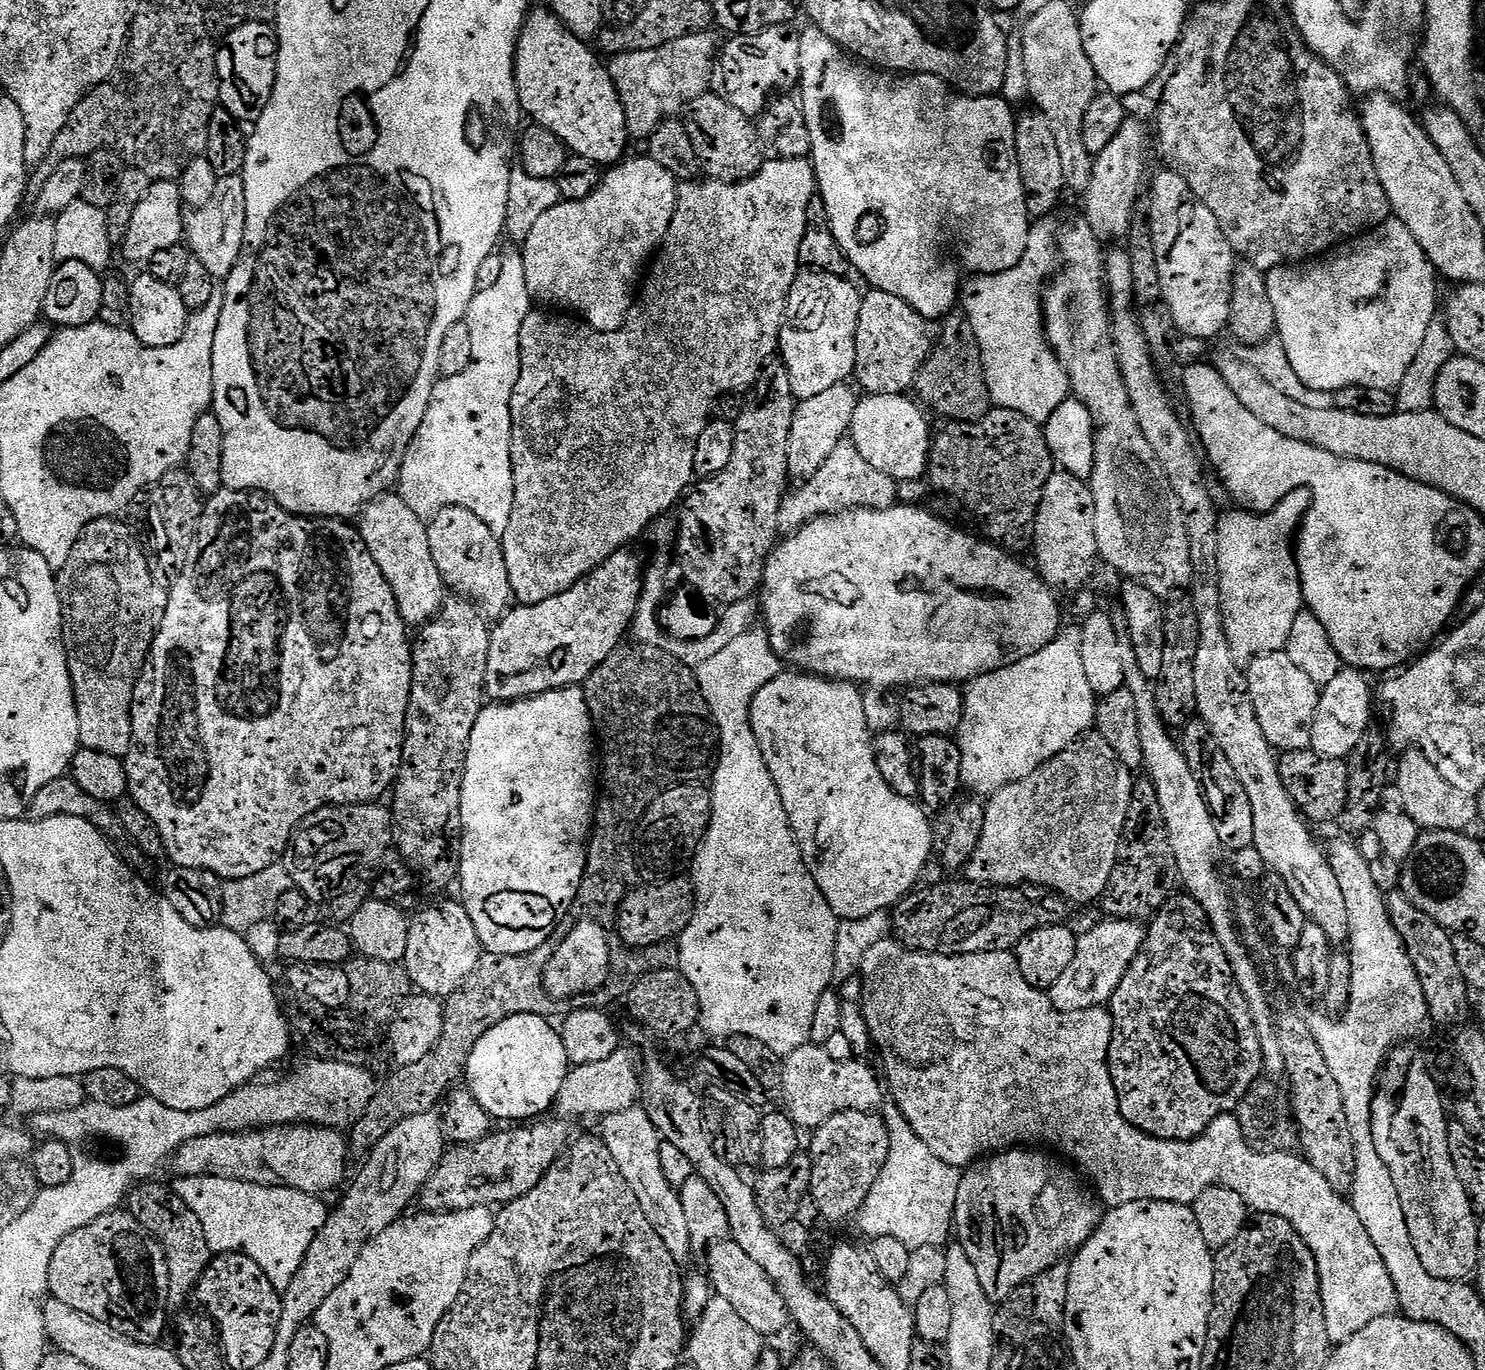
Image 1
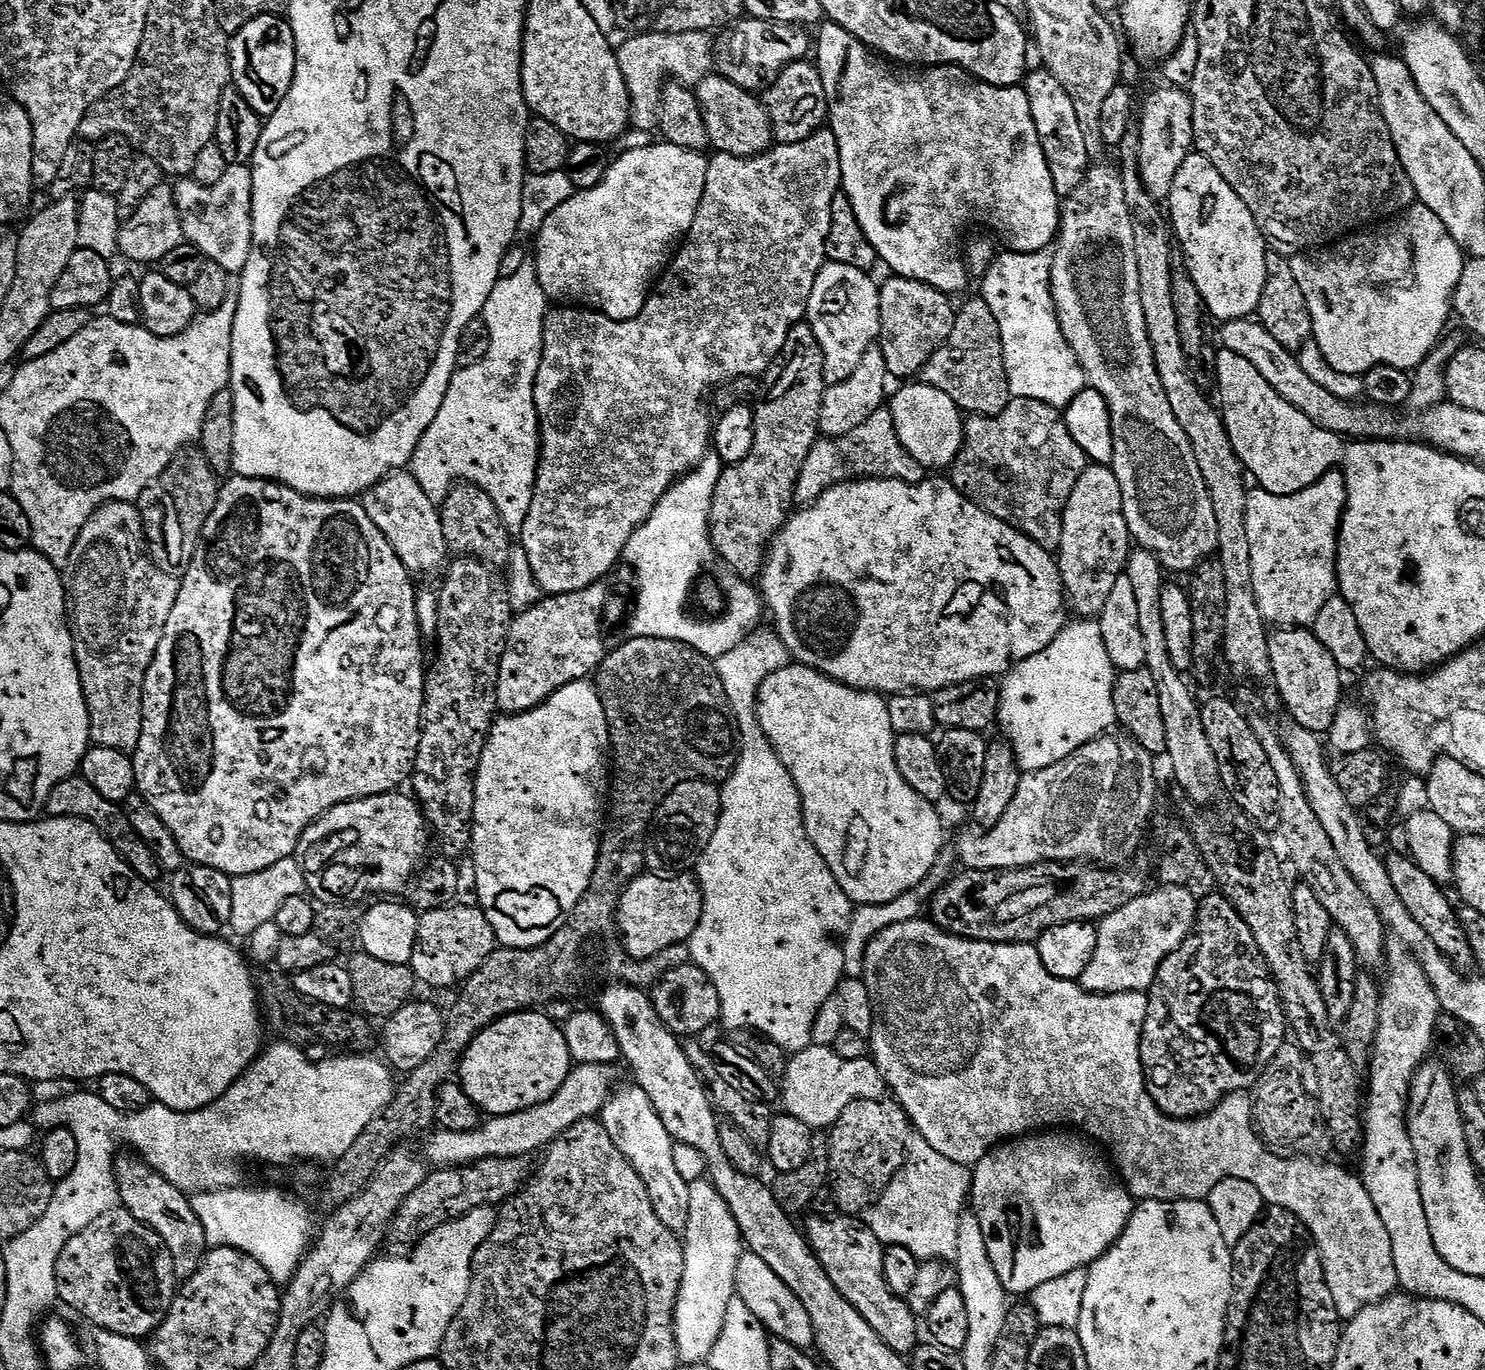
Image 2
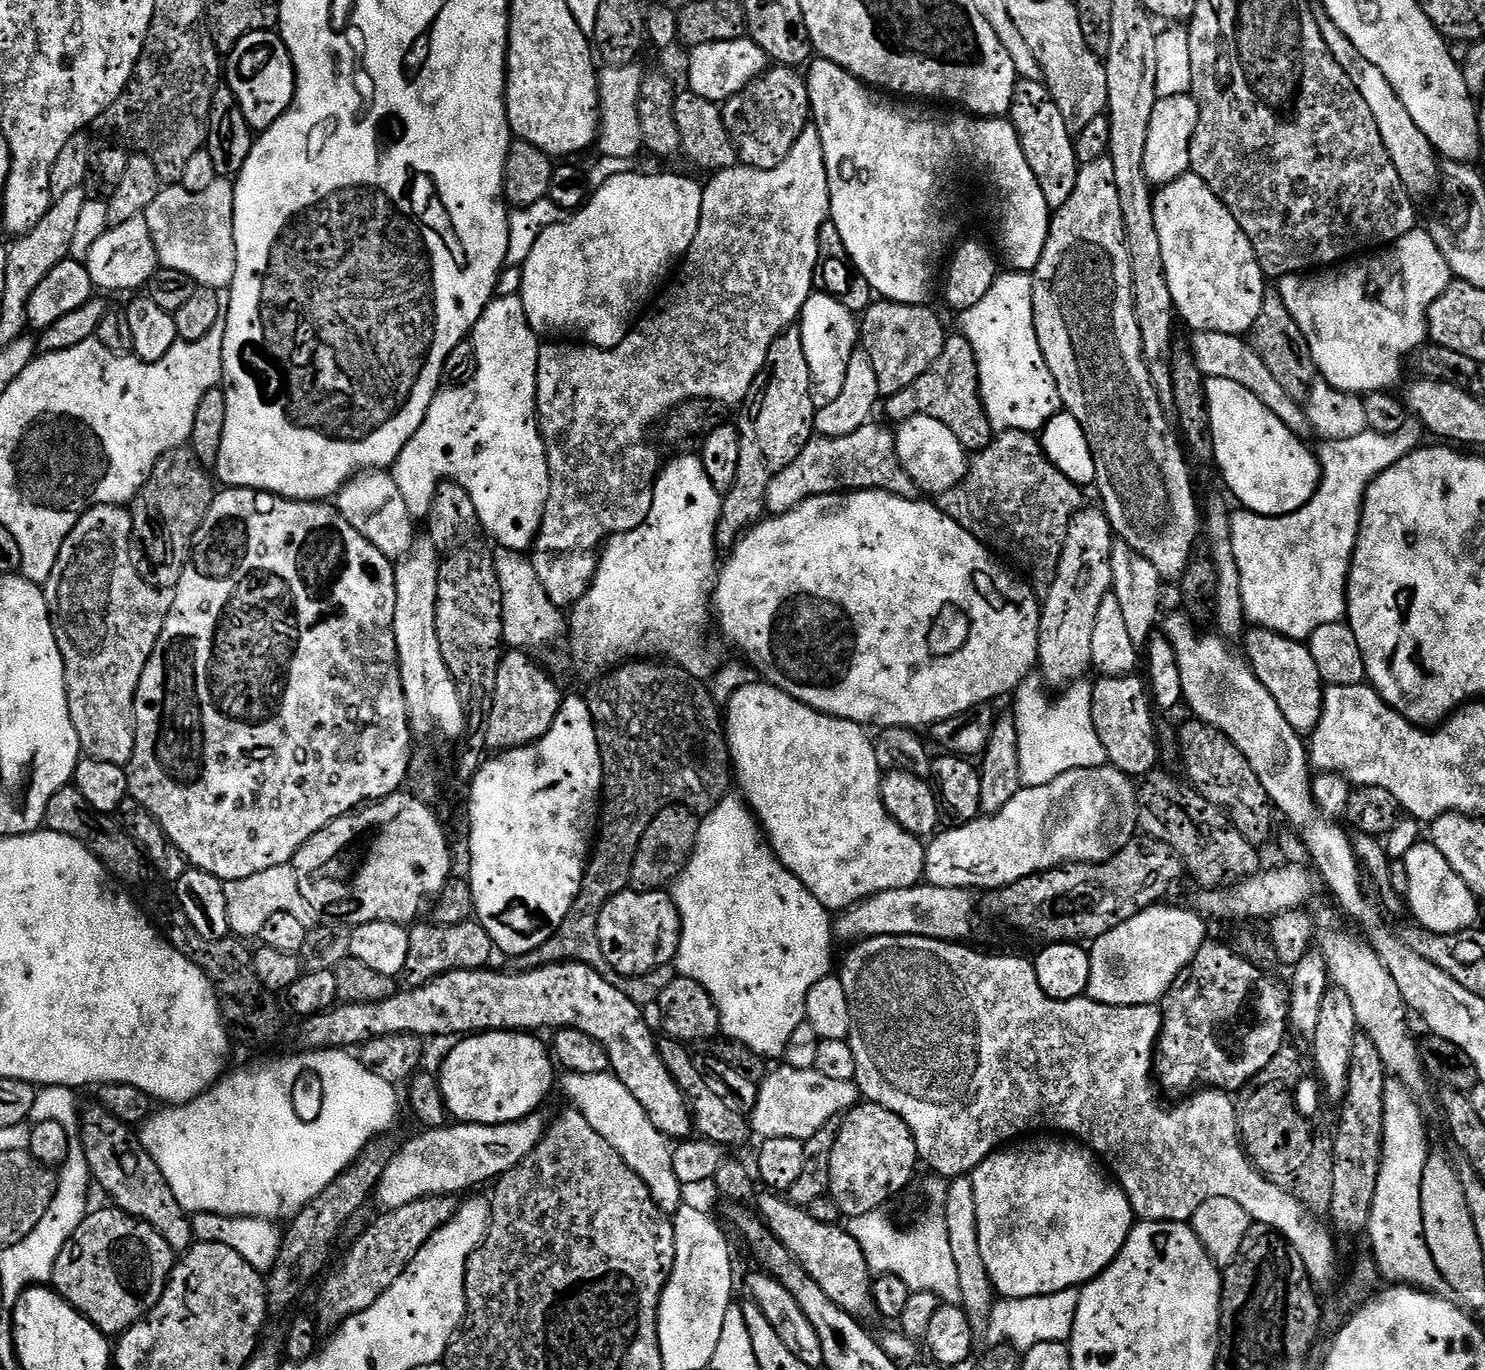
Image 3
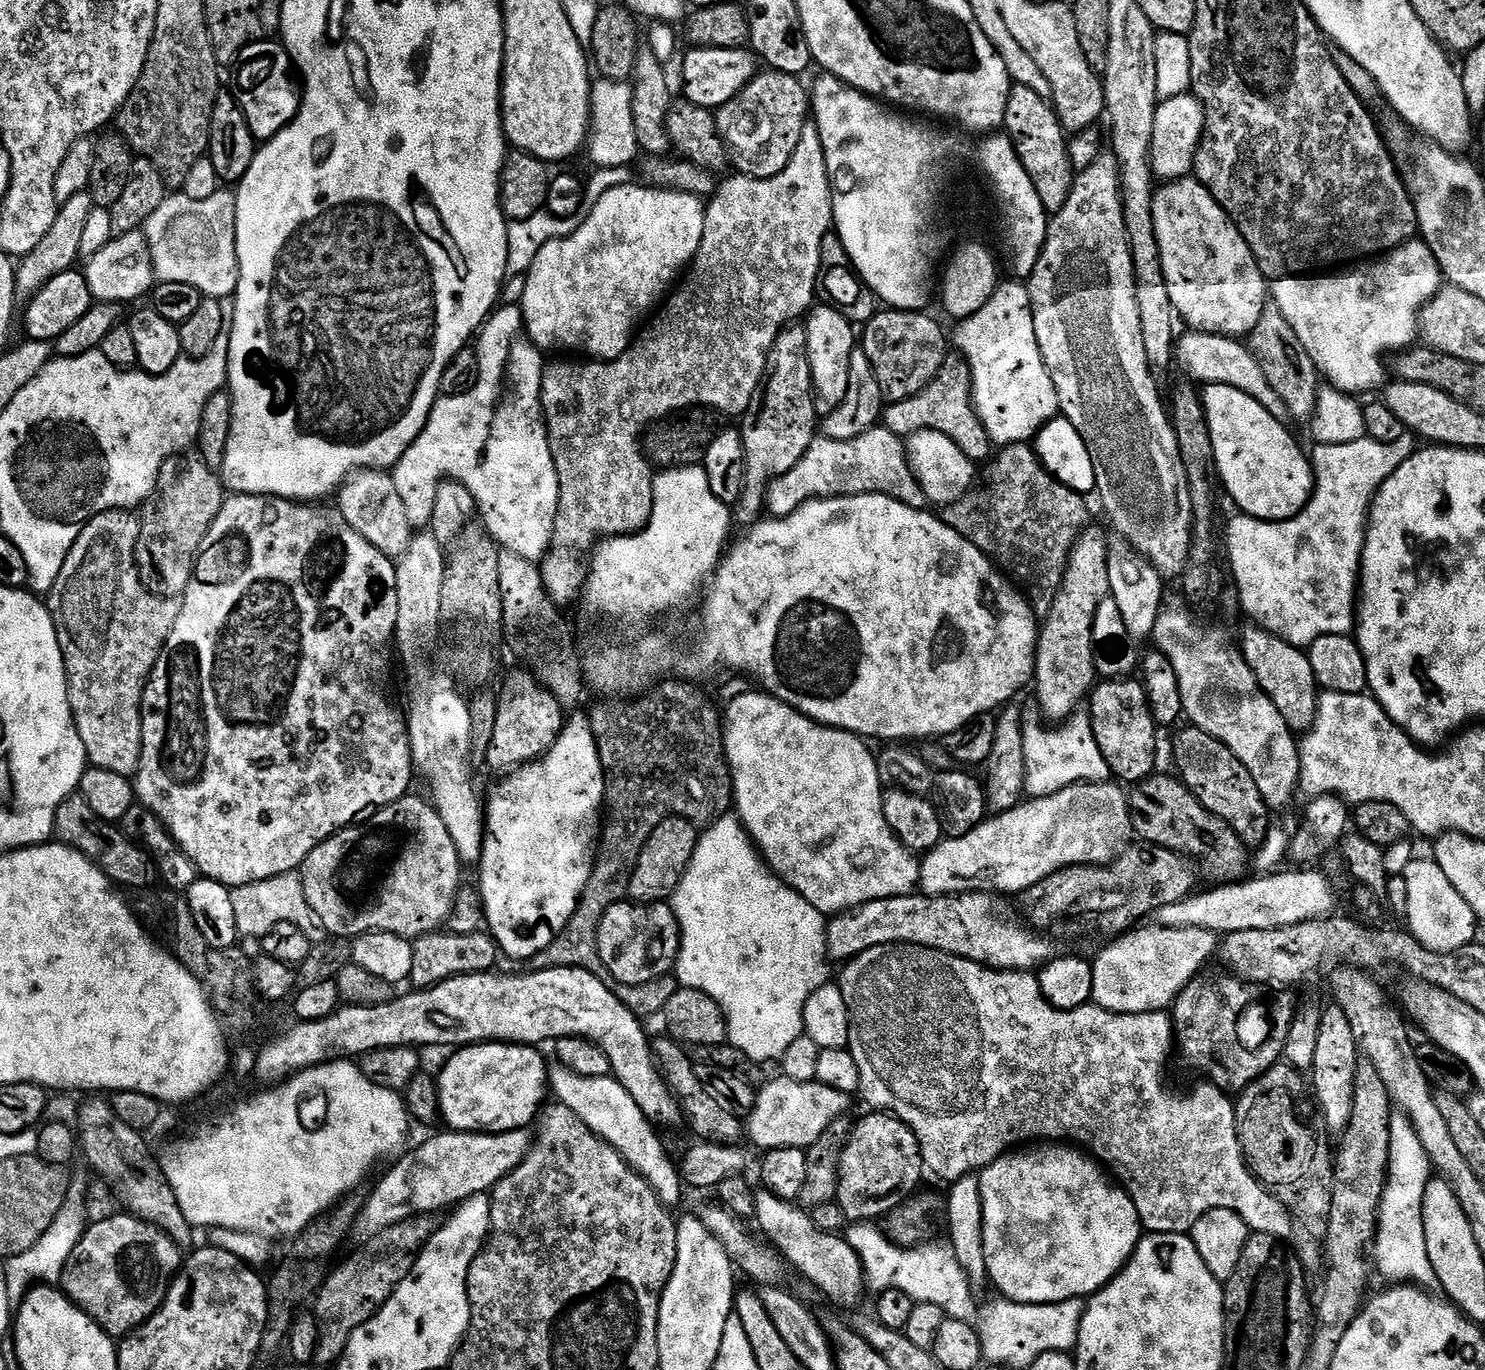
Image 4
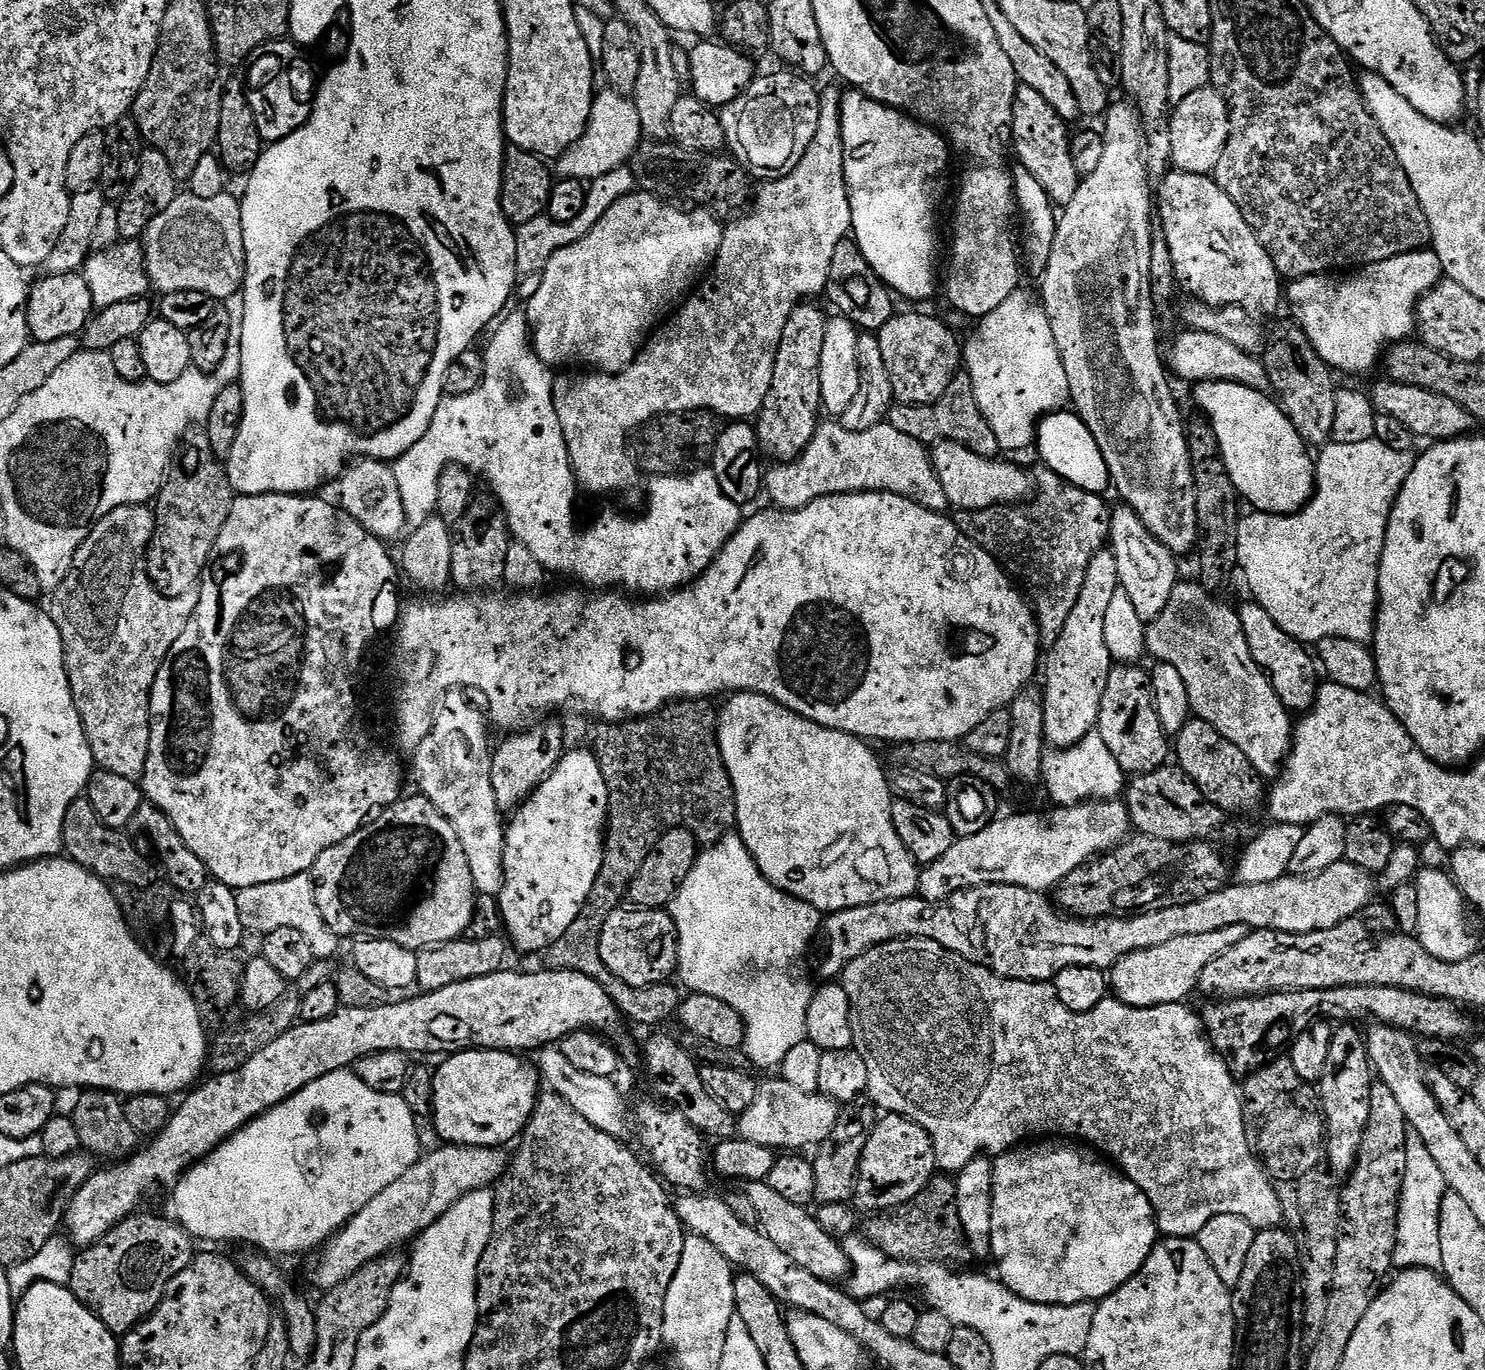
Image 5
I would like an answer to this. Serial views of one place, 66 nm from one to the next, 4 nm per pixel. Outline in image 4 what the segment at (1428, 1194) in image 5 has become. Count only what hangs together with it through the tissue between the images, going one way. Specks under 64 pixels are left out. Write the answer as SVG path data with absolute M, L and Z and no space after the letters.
M1403 1114L1393 1115L1388 1171L1380 1201L1378 1231L1374 1236L1374 1264L1380 1267L1386 1279L1392 1280L1388 1282L1415 1282L1420 1286L1437 1283L1436 1271L1430 1262L1430 1250L1426 1246L1424 1225L1424 1195L1432 1179L1432 1160L1426 1154L1426 1146L1422 1146L1418 1134L1412 1128L1412 1121Z

